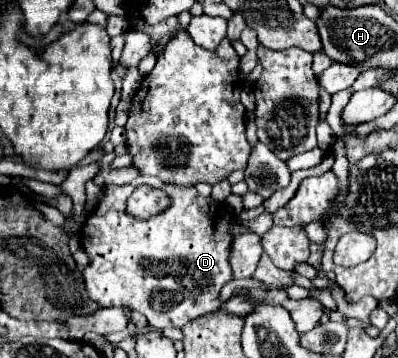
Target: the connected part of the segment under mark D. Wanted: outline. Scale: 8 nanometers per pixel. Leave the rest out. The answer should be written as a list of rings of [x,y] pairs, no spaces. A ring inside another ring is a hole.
[[[138,175],[130,185],[108,185],[106,189],[108,191],[104,199],[88,215],[80,235],[82,247],[92,259],[92,263],[84,269],[84,281],[90,299],[94,299],[102,307],[130,307],[132,311],[140,311],[142,315],[146,315],[148,323],[154,329],[184,327],[188,321],[220,309],[220,289],[232,279],[232,267],[228,259],[234,239],[232,225],[236,219],[232,217],[232,213],[228,213],[228,209],[224,209],[224,203],[218,203],[212,197],[198,195],[194,187],[170,185],[152,175]],[[140,185],[150,185],[166,191],[172,197],[170,209],[148,221],[126,215],[126,199]]]

